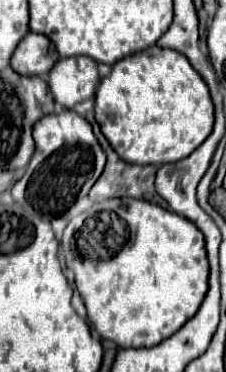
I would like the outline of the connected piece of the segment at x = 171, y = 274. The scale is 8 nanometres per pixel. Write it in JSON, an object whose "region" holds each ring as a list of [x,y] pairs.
{"region":[[[109,198],[103,202],[93,204],[89,210],[81,212],[77,218],[73,218],[65,232],[63,232],[63,240],[61,240],[61,248],[65,252],[67,258],[67,266],[75,272],[75,286],[87,306],[87,314],[89,320],[93,322],[93,326],[97,328],[97,332],[107,338],[113,340],[117,346],[121,348],[149,348],[149,346],[157,346],[159,342],[163,342],[165,338],[173,336],[185,322],[189,322],[189,318],[193,318],[193,314],[197,314],[197,306],[201,306],[201,298],[205,298],[207,290],[209,290],[209,260],[207,260],[207,250],[205,250],[205,238],[201,234],[201,230],[197,226],[193,226],[193,222],[189,222],[187,218],[169,212],[157,204],[151,204],[147,200],[137,200],[137,198]]]}

